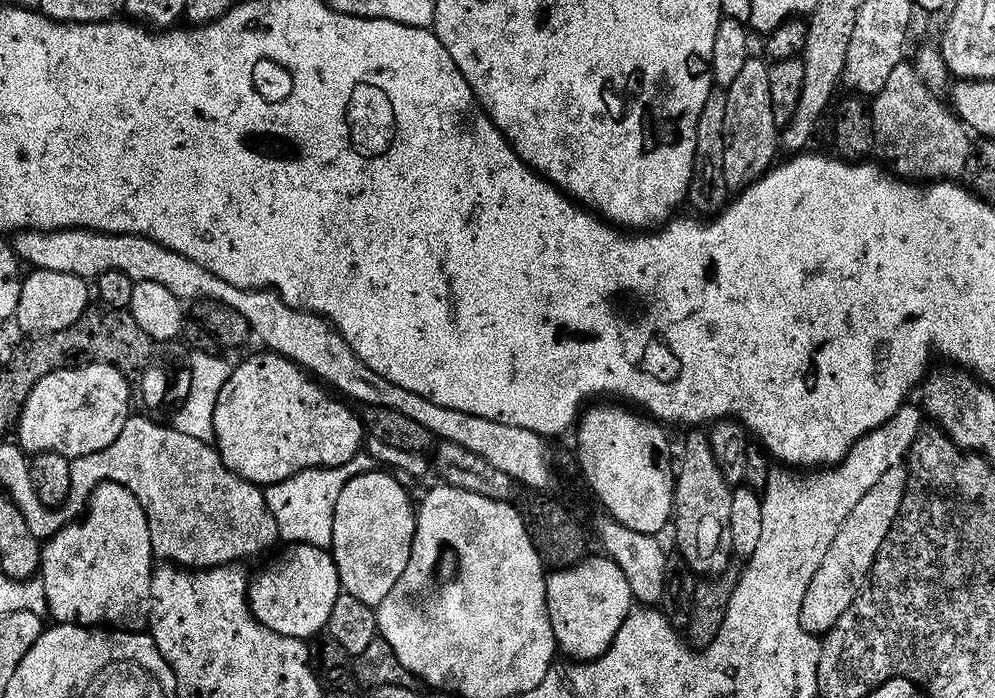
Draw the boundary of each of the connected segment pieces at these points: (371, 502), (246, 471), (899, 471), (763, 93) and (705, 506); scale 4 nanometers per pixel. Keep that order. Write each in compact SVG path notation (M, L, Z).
M383 471L362 474L350 481L346 490L342 490L342 498L338 498L338 510L334 514L334 538L330 549L338 566L341 589L347 595L358 598L358 602L366 602L366 606L374 609L390 598L390 590L398 586L398 578L402 578L402 574L406 574L406 566L410 566L418 515L414 500L412 504L408 497L411 496L409 489L403 488L395 475Z
M267 350L261 353L233 367L230 382L222 386L218 406L214 406L214 447L225 466L246 482L267 486L286 482L286 478L294 478L294 474L311 468L337 468L361 455L366 444L363 419L357 413L355 416L343 399L332 400L333 393L294 361Z
M901 466L894 470L886 470L882 474L882 482L854 506L850 518L838 530L838 538L834 538L834 546L826 550L826 558L822 558L822 566L818 566L818 574L814 574L814 582L806 590L806 599L802 601L802 626L810 635L821 638L828 635L842 622L842 614L854 606L854 602L868 584L872 567L890 534L896 525L898 514L902 510L902 502L908 489L908 470Z
M750 58L746 66L742 66L742 74L726 89L726 182L733 193L739 194L750 185L756 184L764 175L772 171L777 163L776 155L781 155L781 125L776 123L772 95L770 94L770 67L756 58Z
M692 430L684 444L684 457L679 457L676 474L676 502L674 528L679 555L700 578L720 578L725 575L728 563L734 560L732 535L730 534L730 502L733 485L726 482L714 458L714 450L708 441L709 433Z

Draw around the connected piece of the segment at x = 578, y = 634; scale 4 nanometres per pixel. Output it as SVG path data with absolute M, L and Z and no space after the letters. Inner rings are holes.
M585 559L575 568L556 570L547 577L548 617L559 651L569 661L587 662L605 656L625 620L634 611L630 582L620 575L620 568L607 559Z

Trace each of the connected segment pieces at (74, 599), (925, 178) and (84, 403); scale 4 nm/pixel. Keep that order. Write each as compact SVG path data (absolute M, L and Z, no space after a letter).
M100 484L82 518L68 524L43 545L40 554L39 575L44 581L48 599L48 616L57 625L75 624L85 628L107 626L121 632L147 633L152 619L152 578L154 557L150 542L150 522L146 510L126 490L126 486Z
M905 62L886 78L886 86L871 101L876 152L884 155L883 163L895 175L909 182L956 182L970 162L973 137L964 121L940 99L922 82L915 67Z
M85 363L84 368L72 367L46 374L34 386L18 425L18 443L25 453L53 452L74 461L114 446L118 434L122 434L133 411L129 377L112 364Z

